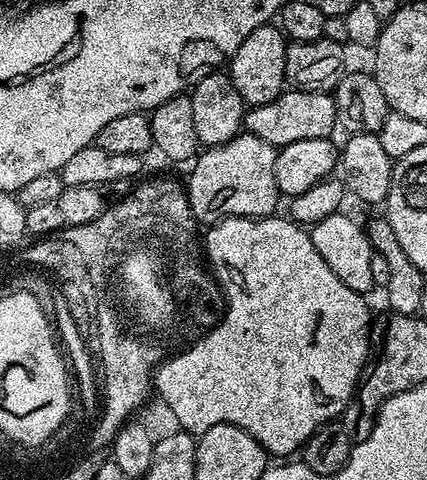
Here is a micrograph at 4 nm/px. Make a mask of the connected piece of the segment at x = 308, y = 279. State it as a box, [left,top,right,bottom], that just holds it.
[154,215,370,459]

